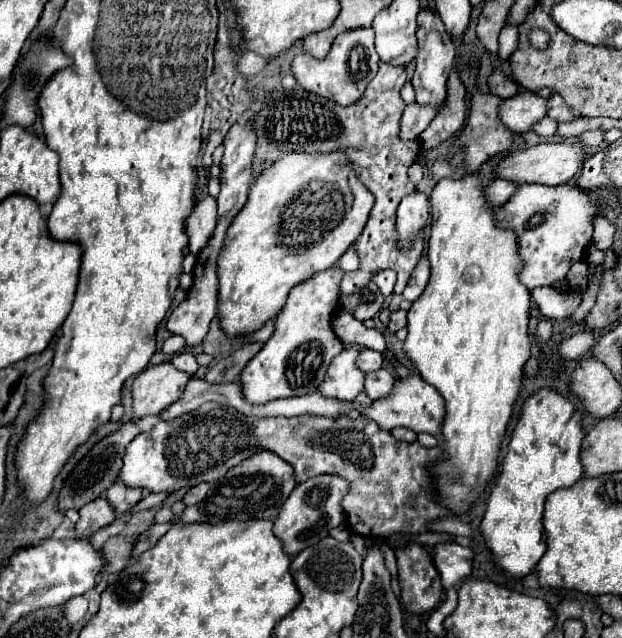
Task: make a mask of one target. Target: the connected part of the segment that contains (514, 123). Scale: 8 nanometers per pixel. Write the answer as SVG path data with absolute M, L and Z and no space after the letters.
M530 90L518 92L500 106L500 120L512 132L518 134L532 132L534 124L546 116L548 116L548 100Z

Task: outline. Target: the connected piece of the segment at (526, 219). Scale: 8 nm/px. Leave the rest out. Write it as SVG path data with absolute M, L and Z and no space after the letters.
M522 184L518 190L512 194L512 198L498 208L498 224L514 228L518 234L518 244L520 244L520 256L524 260L524 270L522 270L522 284L526 288L536 288L536 286L552 286L556 280L566 278L570 266L578 260L584 260L586 248L592 244L592 230L594 230L594 220L600 216L602 204L596 192L588 192L580 188L578 184L560 184L560 186L544 186L544 184Z

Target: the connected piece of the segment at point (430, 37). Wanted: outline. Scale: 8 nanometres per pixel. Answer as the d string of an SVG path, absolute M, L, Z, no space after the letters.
M424 4L420 6L420 12L418 12L416 38L418 38L418 56L416 56L416 72L412 76L416 100L418 100L418 104L432 104L432 106L440 108L446 100L446 80L448 80L450 72L454 70L456 52L454 52L454 42L446 34L440 16Z

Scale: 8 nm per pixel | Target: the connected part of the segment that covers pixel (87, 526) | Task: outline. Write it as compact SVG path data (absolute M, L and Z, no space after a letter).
M96 498L90 504L80 508L80 520L76 524L76 536L78 538L88 538L94 534L98 528L112 524L116 518L114 508L110 508L106 498Z

